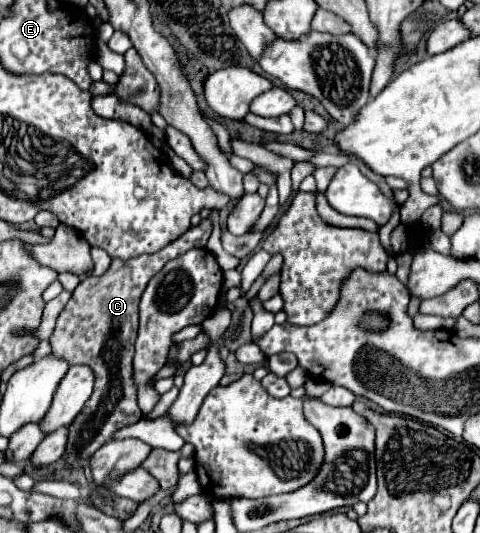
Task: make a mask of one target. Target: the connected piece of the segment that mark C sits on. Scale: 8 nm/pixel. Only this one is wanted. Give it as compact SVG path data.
M211 217L201 219L199 225L191 227L185 235L163 247L153 255L141 255L129 261L113 259L109 271L101 277L85 277L71 299L63 307L57 327L51 335L53 353L59 359L65 359L69 365L87 365L95 375L93 395L69 425L69 443L65 447L67 467L77 467L81 461L91 457L103 443L111 441L115 431L133 425L141 419L141 409L137 405L137 389L133 385L133 343L137 337L139 323L139 299L149 283L149 279L161 271L161 267L183 255L185 251L207 245L207 239L213 231Z

